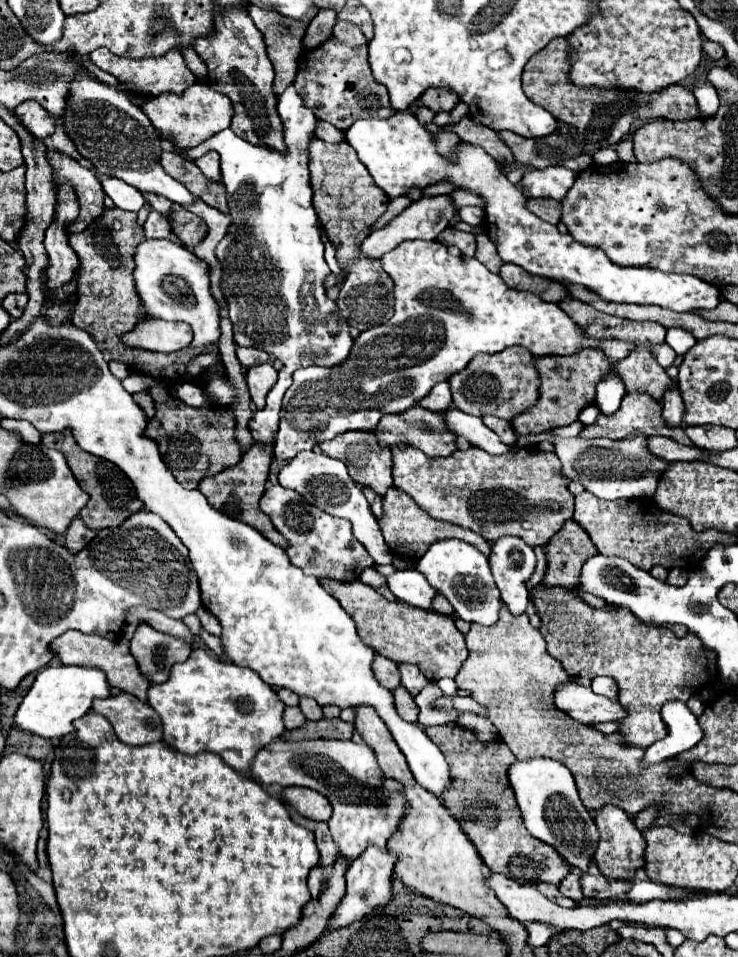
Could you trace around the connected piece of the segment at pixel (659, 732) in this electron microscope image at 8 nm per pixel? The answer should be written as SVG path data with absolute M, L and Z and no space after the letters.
M538 584L530 592L530 598L540 616L540 634L544 636L550 648L550 656L562 662L562 666L572 678L586 676L586 678L594 679L596 676L610 676L616 680L620 702L632 708L632 714L626 716L626 720L622 720L622 734L624 734L622 738L630 742L632 746L648 748L650 744L666 738L668 728L660 716L662 704L666 704L668 700L688 702L688 698L696 692L702 674L706 674L708 668L710 668L710 678L712 674L716 676L716 652L706 650L702 640L694 632L688 632L684 640L672 642L674 632L670 628L648 626L636 620L636 616L630 614L628 608L614 608L614 606L610 606L610 610L592 608L578 596L576 590L566 590L560 586L548 588L544 584Z

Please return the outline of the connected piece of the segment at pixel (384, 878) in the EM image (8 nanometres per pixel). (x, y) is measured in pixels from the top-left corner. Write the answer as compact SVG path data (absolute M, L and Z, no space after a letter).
M370 846L366 848L366 852L362 852L362 856L358 856L358 860L352 860L348 870L346 870L346 894L340 900L340 904L336 906L336 912L332 916L332 920L328 922L328 928L322 936L346 928L358 920L362 920L364 916L372 916L378 910L386 908L392 900L394 900L394 892L392 892L392 874L394 874L394 864L398 862L398 856L390 850L382 850L378 846Z

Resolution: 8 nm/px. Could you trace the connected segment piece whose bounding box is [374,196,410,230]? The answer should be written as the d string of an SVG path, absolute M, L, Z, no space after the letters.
M398 196L398 198L394 198L390 204L388 204L388 210L386 210L386 214L376 222L376 226L374 226L374 230L378 230L378 228L382 228L384 226L384 222L388 222L390 218L394 218L396 214L400 214L406 206L410 204L410 200L404 200L404 196Z

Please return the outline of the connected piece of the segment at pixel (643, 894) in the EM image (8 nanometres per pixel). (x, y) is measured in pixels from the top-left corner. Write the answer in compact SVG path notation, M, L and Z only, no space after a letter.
M642 880L642 882L634 882L634 886L630 888L630 892L626 894L628 902L650 902L650 900L672 900L672 898L686 898L696 894L694 890L682 890L682 888L670 888L664 884L654 884L652 880Z

